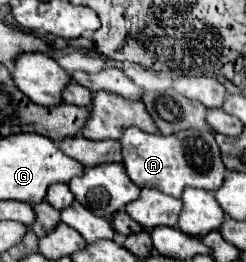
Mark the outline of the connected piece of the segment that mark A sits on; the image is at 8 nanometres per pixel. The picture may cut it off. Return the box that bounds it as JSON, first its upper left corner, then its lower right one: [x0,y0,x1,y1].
[120,128,226,198]

